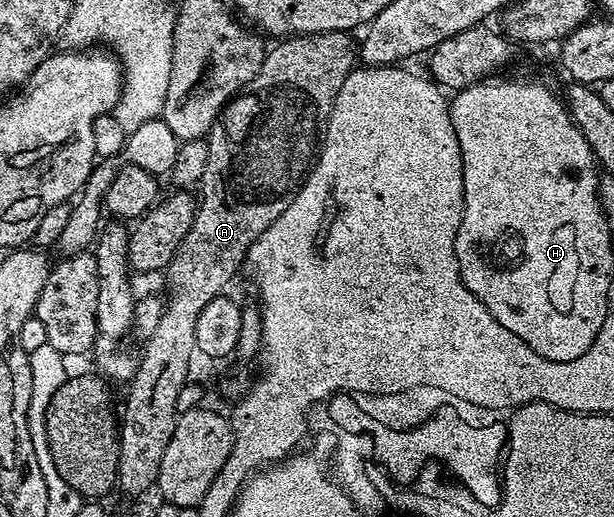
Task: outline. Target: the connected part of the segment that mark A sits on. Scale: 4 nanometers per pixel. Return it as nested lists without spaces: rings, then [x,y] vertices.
[[[311,32],[308,34],[302,34],[300,36],[291,36],[285,39],[282,39],[280,42],[274,43],[277,44],[268,49],[265,53],[265,61],[263,62],[263,66],[259,70],[259,74],[255,74],[255,78],[251,83],[247,85],[247,87],[243,90],[244,94],[238,94],[233,97],[232,100],[229,101],[228,104],[225,105],[224,108],[221,109],[221,115],[217,117],[217,121],[213,124],[213,128],[209,132],[207,137],[209,142],[209,153],[207,154],[207,164],[205,173],[202,174],[201,179],[199,181],[199,189],[201,188],[202,196],[199,196],[199,203],[197,205],[197,213],[195,214],[195,218],[191,222],[191,230],[187,230],[187,238],[183,238],[183,242],[179,246],[179,250],[174,254],[171,258],[171,262],[169,263],[169,267],[167,269],[167,275],[169,275],[169,292],[167,291],[167,299],[165,301],[165,309],[163,310],[163,318],[159,318],[159,326],[155,329],[155,334],[151,334],[151,338],[149,340],[144,341],[143,347],[145,348],[142,352],[139,352],[139,359],[137,362],[137,369],[135,370],[135,374],[133,375],[133,379],[128,381],[127,388],[129,388],[129,393],[125,396],[125,413],[122,411],[119,416],[119,439],[121,441],[121,445],[119,446],[119,462],[117,463],[117,482],[116,487],[118,489],[122,488],[123,491],[126,492],[129,496],[141,496],[144,494],[148,488],[152,489],[157,482],[157,475],[159,474],[159,462],[163,462],[163,450],[167,450],[167,442],[171,442],[171,434],[175,434],[175,426],[177,425],[177,418],[178,418],[178,410],[177,410],[177,399],[179,398],[179,390],[187,383],[190,379],[189,376],[189,355],[194,355],[195,349],[197,347],[197,343],[195,342],[195,322],[199,314],[203,312],[203,306],[207,306],[207,302],[211,302],[216,298],[216,296],[222,295],[226,291],[225,287],[228,286],[229,283],[233,280],[233,275],[236,274],[237,271],[242,271],[243,265],[245,263],[245,256],[251,250],[251,246],[255,242],[255,238],[259,238],[259,234],[263,234],[263,230],[267,230],[267,226],[271,226],[271,222],[275,222],[275,218],[279,218],[279,214],[283,214],[283,210],[287,210],[287,206],[291,206],[291,202],[295,198],[295,194],[299,189],[301,189],[302,184],[305,182],[305,178],[307,173],[310,171],[311,165],[314,163],[315,160],[315,153],[318,151],[319,148],[319,137],[322,135],[323,129],[325,124],[329,121],[329,115],[331,114],[331,110],[333,109],[333,103],[335,102],[335,98],[339,94],[339,90],[343,86],[343,82],[347,78],[347,74],[352,72],[355,65],[358,63],[359,60],[359,52],[358,49],[355,47],[355,40],[353,44],[352,35],[349,32]]]

